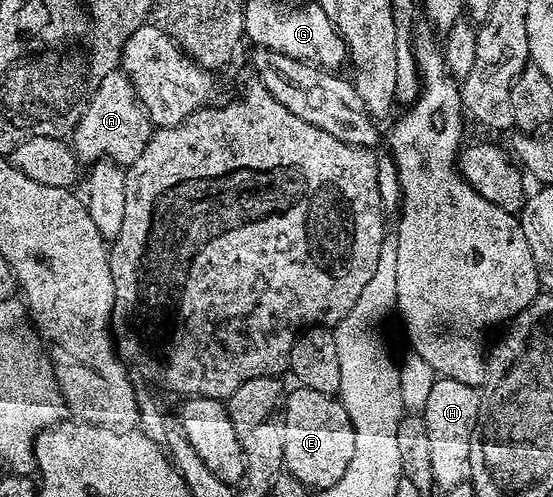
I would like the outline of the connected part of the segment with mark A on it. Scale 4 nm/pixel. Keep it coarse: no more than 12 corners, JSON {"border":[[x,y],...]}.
{"border":[[118,69],[71,136],[78,160],[128,165],[155,128]]}

